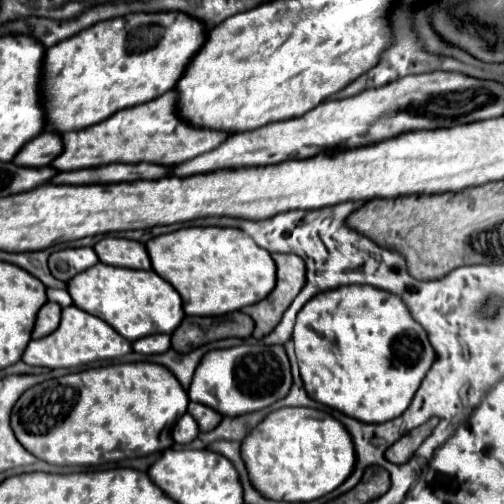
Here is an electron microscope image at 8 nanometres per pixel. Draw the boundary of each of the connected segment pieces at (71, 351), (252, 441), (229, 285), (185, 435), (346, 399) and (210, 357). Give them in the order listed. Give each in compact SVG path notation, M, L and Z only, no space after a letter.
M68 306L62 310L62 322L60 326L40 338L40 340L30 340L22 360L30 366L46 366L46 368L76 368L88 362L96 360L112 360L120 358L132 352L132 344L124 340L108 322L80 310L78 306Z
M282 408L270 412L242 440L240 456L252 486L270 500L310 502L338 488L354 468L352 438L332 416L314 408Z
M190 226L164 236L156 236L146 242L152 268L158 276L170 282L182 296L184 312L188 316L222 316L236 312L244 306L264 300L276 286L276 264L268 250L260 248L244 230L240 228L218 228L218 226Z
M184 414L184 416L176 422L176 428L172 430L174 442L180 444L180 446L184 446L184 444L190 444L196 436L198 436L198 426L196 426L196 422L192 420L190 414Z
M340 286L336 290L316 294L298 312L292 338L308 396L366 424L380 424L398 418L410 406L420 382L434 362L434 350L428 336L410 316L404 302L374 286Z
M240 344L226 350L210 350L198 364L188 396L192 402L200 402L222 416L242 416L272 406L284 398L292 386L290 362L280 346L266 344Z

